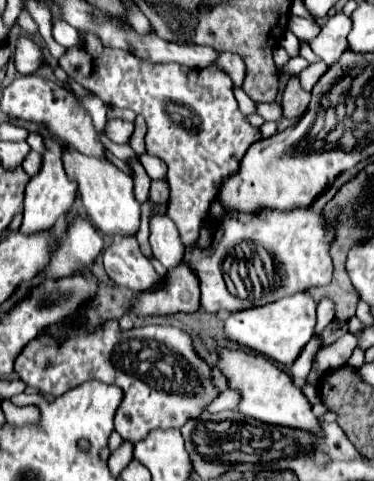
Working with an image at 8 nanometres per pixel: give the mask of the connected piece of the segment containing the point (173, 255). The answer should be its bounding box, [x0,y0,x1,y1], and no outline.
[149,215,185,269]

